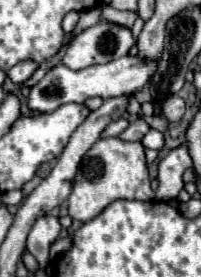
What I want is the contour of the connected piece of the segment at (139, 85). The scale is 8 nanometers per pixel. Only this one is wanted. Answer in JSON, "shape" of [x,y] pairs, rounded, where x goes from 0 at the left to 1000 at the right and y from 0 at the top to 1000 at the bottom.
{"shape":[[[657,195],[547,217],[527,231],[468,231],[418,253],[348,253],[338,238],[289,231],[259,253],[239,253],[229,274],[179,310],[159,310],[139,347],[139,383],[179,404],[269,404],[308,375],[338,368],[418,375],[418,361],[458,347],[498,347],[517,361],[577,347],[657,347],[726,310],[746,274],[776,267],[776,253],[786,253],[786,217],[706,217],[697,202]]]}

